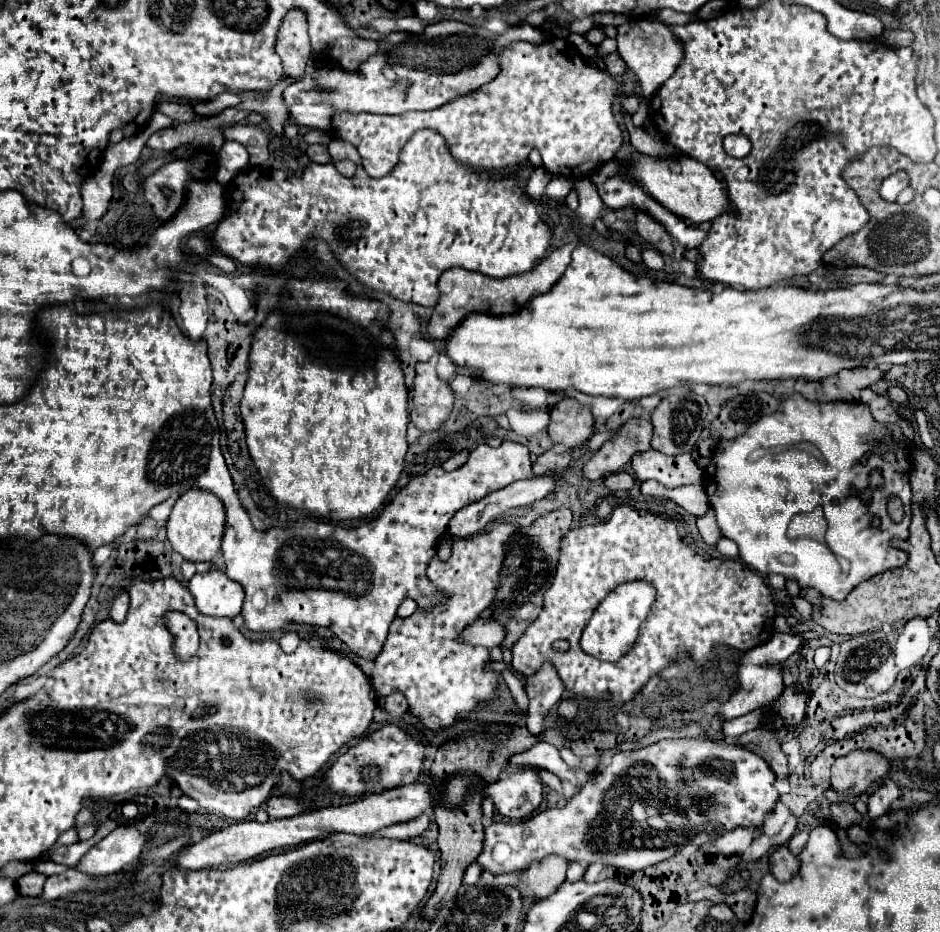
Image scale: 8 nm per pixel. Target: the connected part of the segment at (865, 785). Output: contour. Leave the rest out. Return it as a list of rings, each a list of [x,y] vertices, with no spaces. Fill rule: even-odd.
[[[855,748],[831,766],[831,786],[851,790],[853,796],[867,792],[875,782],[883,782],[891,770],[891,760],[873,748]]]

